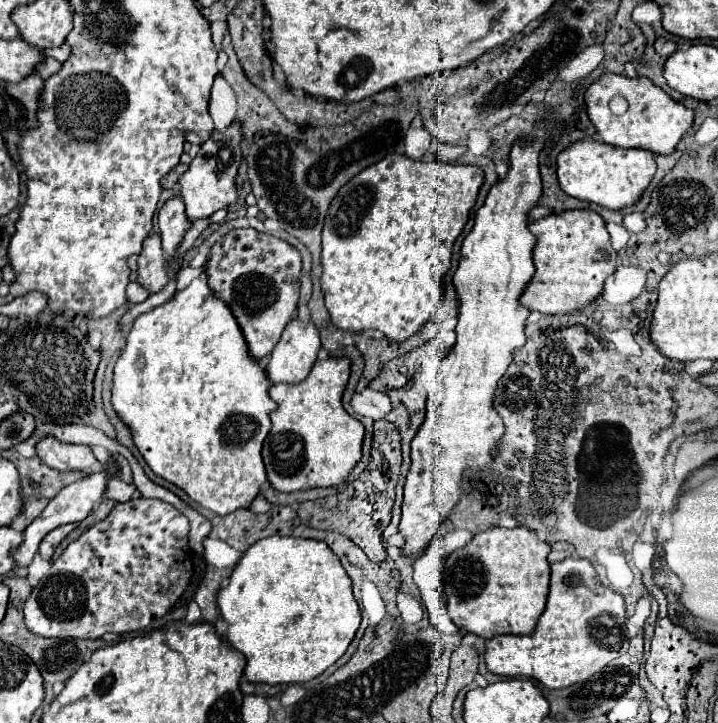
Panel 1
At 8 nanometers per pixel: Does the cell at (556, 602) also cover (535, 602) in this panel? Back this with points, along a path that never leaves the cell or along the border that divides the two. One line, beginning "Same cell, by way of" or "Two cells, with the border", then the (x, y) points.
Two cells, with the border (486, 640), (495, 637), (495, 635), (502, 634), (531, 634), (535, 630), (539, 617), (546, 607), (550, 583), (550, 564)

